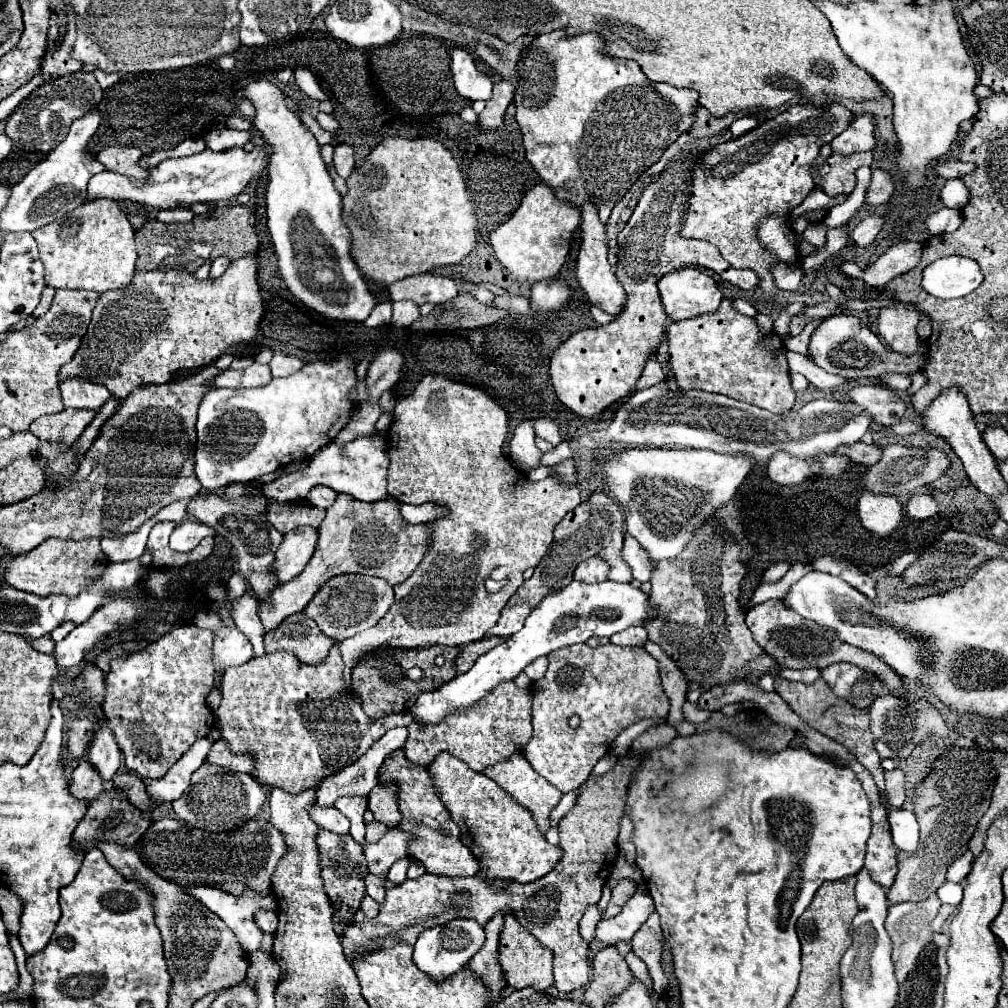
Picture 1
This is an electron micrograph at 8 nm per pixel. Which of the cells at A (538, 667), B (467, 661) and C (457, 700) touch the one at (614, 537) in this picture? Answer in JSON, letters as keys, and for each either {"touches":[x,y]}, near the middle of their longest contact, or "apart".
{"A":"apart","B":{"touches":[495,636]},"C":{"touches":[537,605]}}

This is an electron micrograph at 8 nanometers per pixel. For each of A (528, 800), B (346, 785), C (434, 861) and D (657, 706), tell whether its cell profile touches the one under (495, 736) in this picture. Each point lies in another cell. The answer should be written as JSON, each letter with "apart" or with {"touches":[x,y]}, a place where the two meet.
{"A":{"touches":[500,761]},"B":{"touches":[406,738]},"C":{"touches":[411,761]},"D":{"touches":[530,720]}}

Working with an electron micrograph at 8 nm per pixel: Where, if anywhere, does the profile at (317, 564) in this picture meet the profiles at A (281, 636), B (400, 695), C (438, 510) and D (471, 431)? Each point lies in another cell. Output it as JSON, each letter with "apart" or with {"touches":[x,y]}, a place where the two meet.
{"A":{"touches":[282,621]},"B":"apart","C":{"touches":[405,519]},"D":{"touches":[422,558]}}

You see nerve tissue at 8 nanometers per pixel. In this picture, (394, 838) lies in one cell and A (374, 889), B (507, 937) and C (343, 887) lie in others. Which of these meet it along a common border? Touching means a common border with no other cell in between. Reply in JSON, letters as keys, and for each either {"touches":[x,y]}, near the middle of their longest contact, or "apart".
{"A":{"touches":[377,874]},"B":"apart","C":{"touches":[365,858]}}

